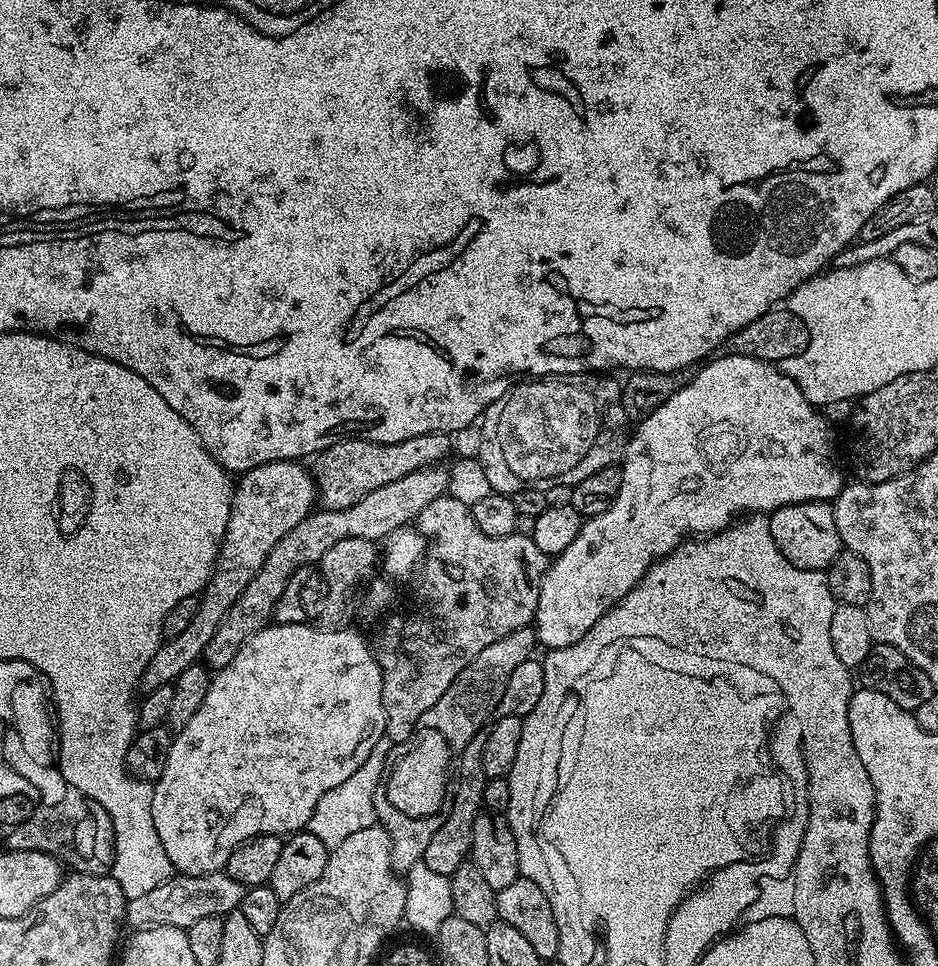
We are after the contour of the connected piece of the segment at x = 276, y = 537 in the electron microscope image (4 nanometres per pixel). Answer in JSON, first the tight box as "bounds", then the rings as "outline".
{"bounds":[140,460,317,693],"outline":[[[275,460],[262,466],[254,466],[254,470],[239,477],[232,493],[230,522],[226,522],[226,534],[222,538],[216,565],[212,567],[204,591],[199,593],[194,622],[190,622],[190,626],[186,626],[182,634],[167,637],[154,658],[150,658],[140,679],[140,688],[145,693],[172,684],[182,674],[182,670],[203,657],[210,638],[214,638],[222,623],[222,618],[226,618],[230,606],[238,602],[242,590],[250,586],[254,574],[262,570],[262,562],[266,562],[270,550],[274,550],[279,540],[286,538],[286,534],[290,534],[290,530],[294,530],[294,526],[298,526],[298,522],[305,520],[317,507],[316,482],[313,473],[309,469],[307,472],[304,466],[295,460]]]}

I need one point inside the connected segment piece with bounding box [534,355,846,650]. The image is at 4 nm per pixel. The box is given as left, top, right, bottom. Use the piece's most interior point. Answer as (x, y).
(741, 436)

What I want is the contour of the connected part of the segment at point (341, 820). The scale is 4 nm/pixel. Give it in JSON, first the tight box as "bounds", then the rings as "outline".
{"bounds":[307,740,393,850],"outline":[[[380,740],[378,746],[374,746],[370,758],[366,758],[366,762],[362,762],[362,766],[358,766],[358,770],[346,778],[346,782],[334,786],[334,790],[326,790],[326,794],[318,798],[318,806],[314,806],[314,814],[310,814],[308,819],[307,831],[312,832],[314,838],[319,838],[330,850],[342,846],[350,834],[358,834],[358,830],[366,830],[377,823],[374,794],[384,776],[388,753],[393,747],[391,740]]]}

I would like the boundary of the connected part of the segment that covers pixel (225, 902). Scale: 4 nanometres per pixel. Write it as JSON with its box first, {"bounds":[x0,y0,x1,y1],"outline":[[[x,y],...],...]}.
{"bounds":[126,870,245,930],"outline":[[[224,870],[197,876],[176,874],[171,880],[162,882],[162,886],[128,901],[126,924],[132,930],[153,928],[159,924],[186,930],[190,926],[194,926],[194,922],[198,922],[198,918],[225,917],[229,912],[237,911],[245,891],[244,885],[234,882],[234,878],[230,878],[227,871]]]}

